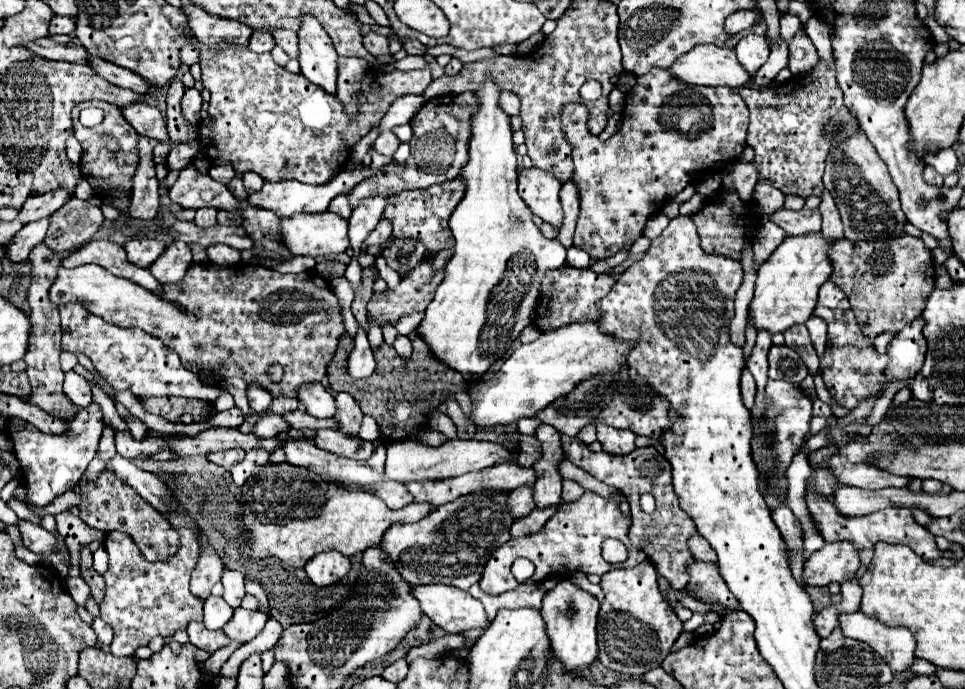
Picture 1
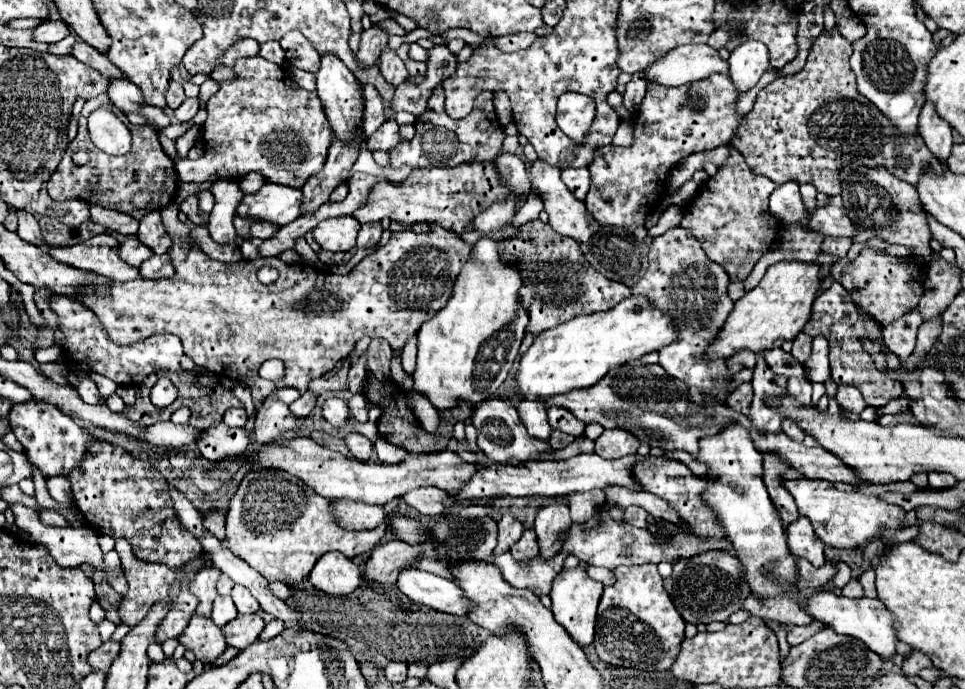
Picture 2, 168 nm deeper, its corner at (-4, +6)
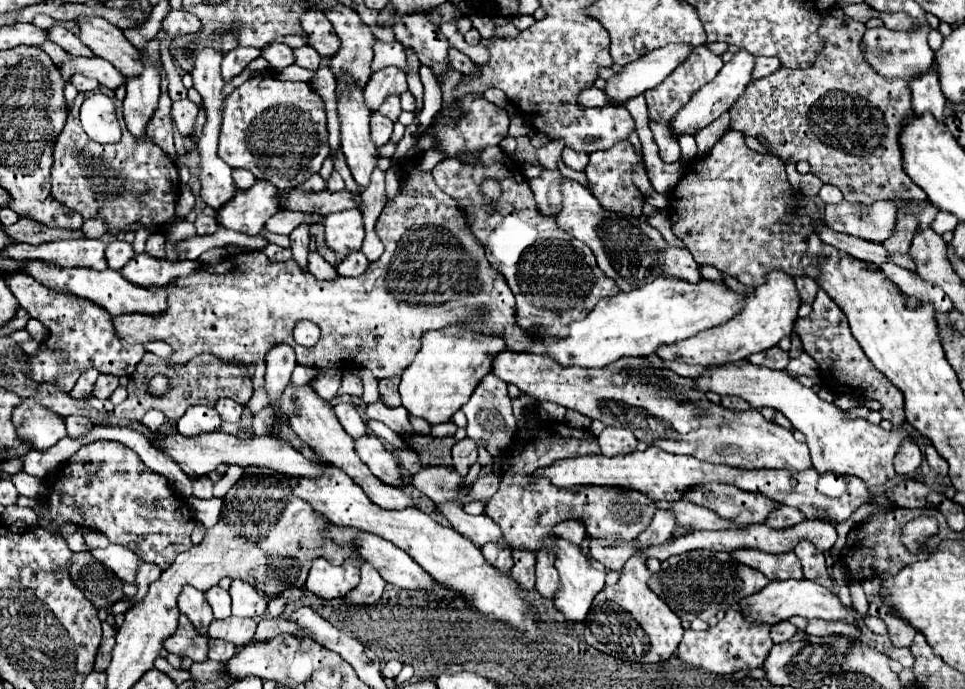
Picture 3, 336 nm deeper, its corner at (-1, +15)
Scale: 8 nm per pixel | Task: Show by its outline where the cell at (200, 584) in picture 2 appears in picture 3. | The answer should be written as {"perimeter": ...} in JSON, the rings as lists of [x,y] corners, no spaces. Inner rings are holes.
{"perimeter":[[[185,587],[179,595],[179,601],[177,601],[177,607],[179,611],[193,623],[193,627],[197,629],[199,635],[205,635],[211,621],[213,621],[213,613],[205,601],[205,595],[193,587]]]}

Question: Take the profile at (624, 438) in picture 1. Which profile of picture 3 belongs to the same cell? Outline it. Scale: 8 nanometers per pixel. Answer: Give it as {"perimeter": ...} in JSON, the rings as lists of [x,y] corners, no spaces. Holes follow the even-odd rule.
{"perimeter":[[[605,427],[603,433],[599,435],[599,447],[601,447],[601,453],[607,457],[633,453],[637,449],[637,439],[633,433],[629,433],[629,429]]]}

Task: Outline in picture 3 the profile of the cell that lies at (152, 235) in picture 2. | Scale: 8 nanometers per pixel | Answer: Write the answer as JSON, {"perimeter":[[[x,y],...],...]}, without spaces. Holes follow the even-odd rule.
{"perimeter":[[[151,233],[147,239],[145,253],[153,255],[157,259],[165,259],[165,237],[161,233]]]}

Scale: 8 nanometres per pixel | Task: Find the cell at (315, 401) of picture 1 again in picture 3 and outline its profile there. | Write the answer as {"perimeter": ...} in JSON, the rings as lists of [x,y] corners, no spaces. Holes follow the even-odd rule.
{"perimeter":[[[337,403],[337,405],[335,405],[335,415],[337,415],[339,423],[343,425],[343,429],[345,429],[349,435],[353,435],[353,439],[367,435],[365,421],[363,421],[361,415],[357,413],[355,405],[351,405],[351,403]]]}

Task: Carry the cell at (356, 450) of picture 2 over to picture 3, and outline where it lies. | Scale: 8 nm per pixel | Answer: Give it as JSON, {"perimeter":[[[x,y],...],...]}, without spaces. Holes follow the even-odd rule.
{"perimeter":[[[365,435],[355,441],[355,451],[359,453],[361,461],[371,469],[371,473],[391,487],[403,487],[403,475],[399,471],[399,461],[387,447],[381,443],[381,439],[373,435]]]}

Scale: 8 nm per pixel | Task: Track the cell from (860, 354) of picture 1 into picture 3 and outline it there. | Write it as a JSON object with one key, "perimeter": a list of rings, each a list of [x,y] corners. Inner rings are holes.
{"perimeter":[[[823,289],[817,293],[811,307],[813,309],[805,319],[797,319],[795,329],[803,343],[805,353],[809,353],[815,359],[815,363],[819,365],[819,379],[821,379],[823,387],[827,387],[835,395],[851,393],[851,395],[879,401],[883,405],[883,409],[881,409],[883,419],[891,421],[895,427],[901,427],[905,423],[903,393],[897,391],[897,387],[893,383],[889,383],[889,379],[871,365],[869,357],[865,357],[863,349],[851,337],[849,325],[845,321],[845,313],[841,313],[839,305]]]}

